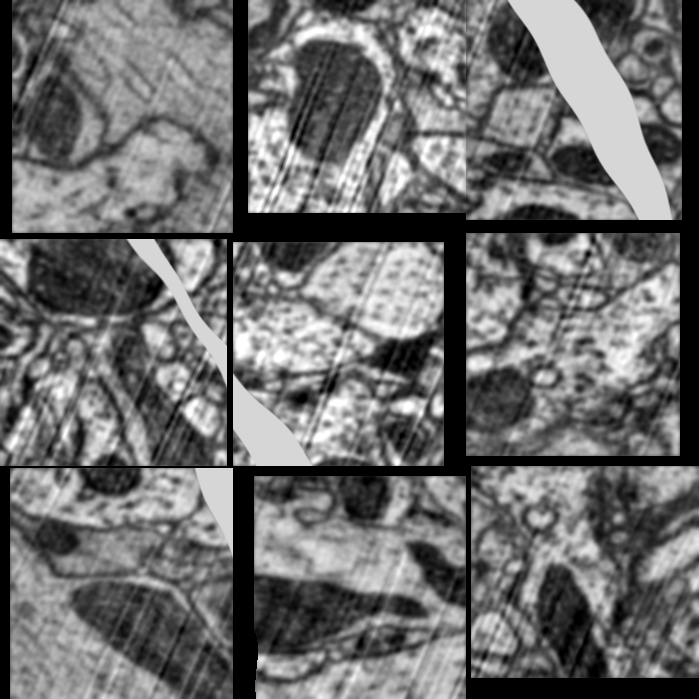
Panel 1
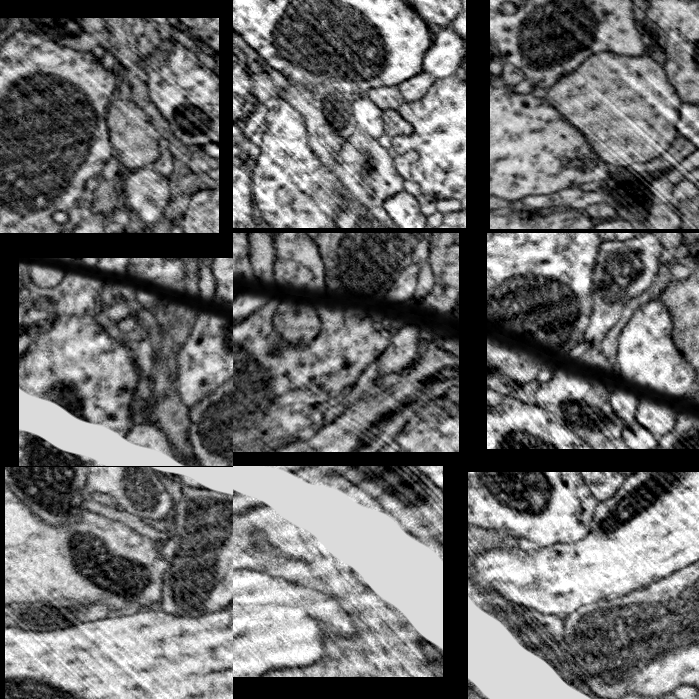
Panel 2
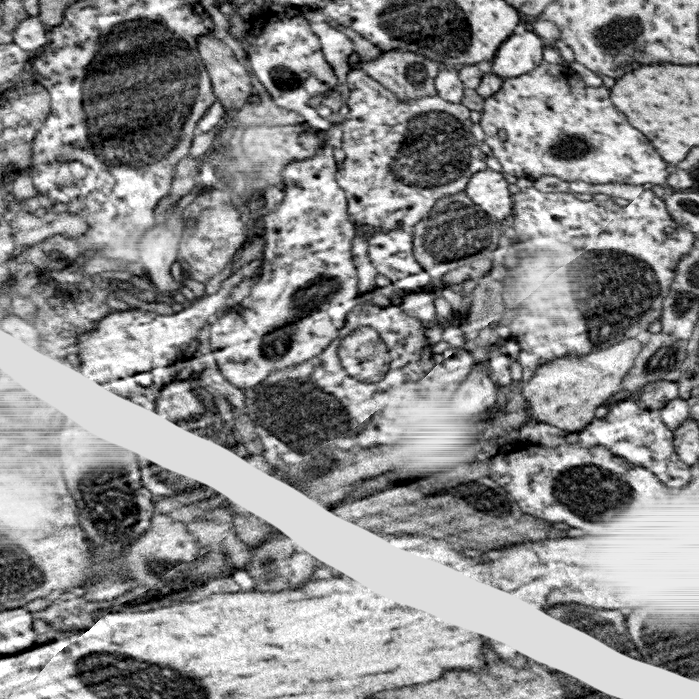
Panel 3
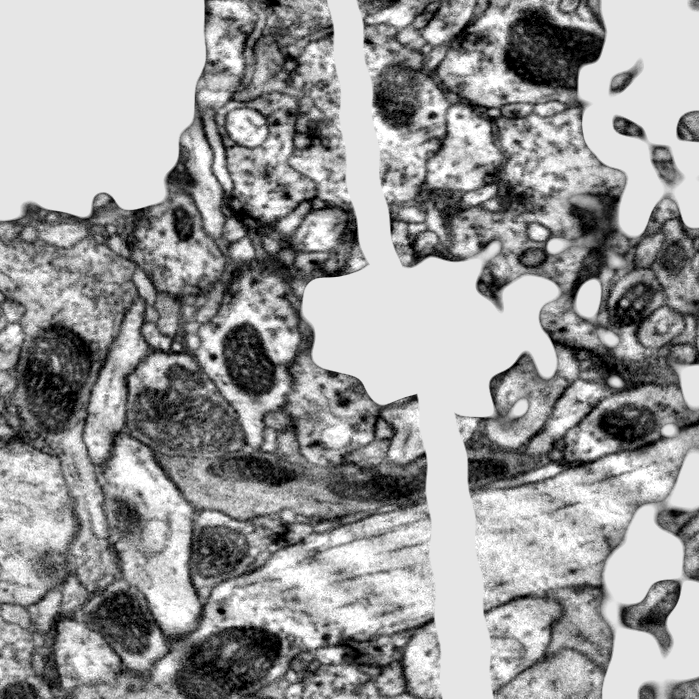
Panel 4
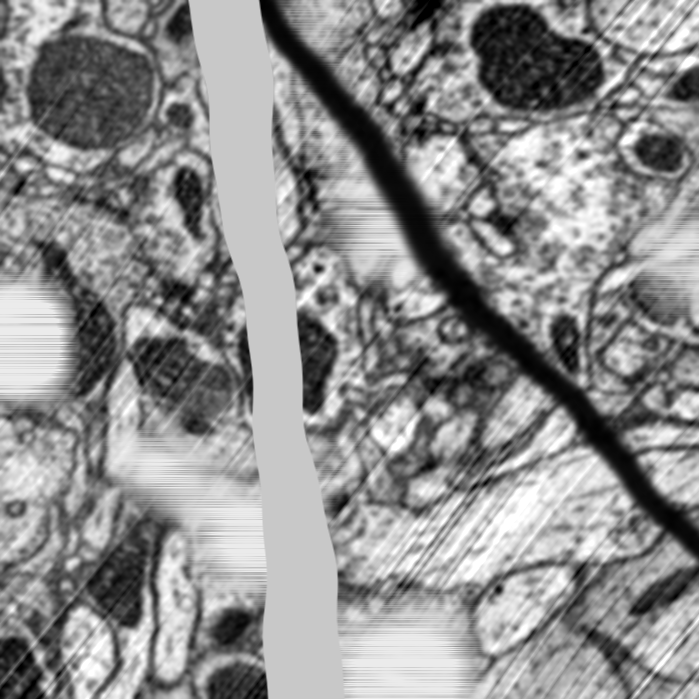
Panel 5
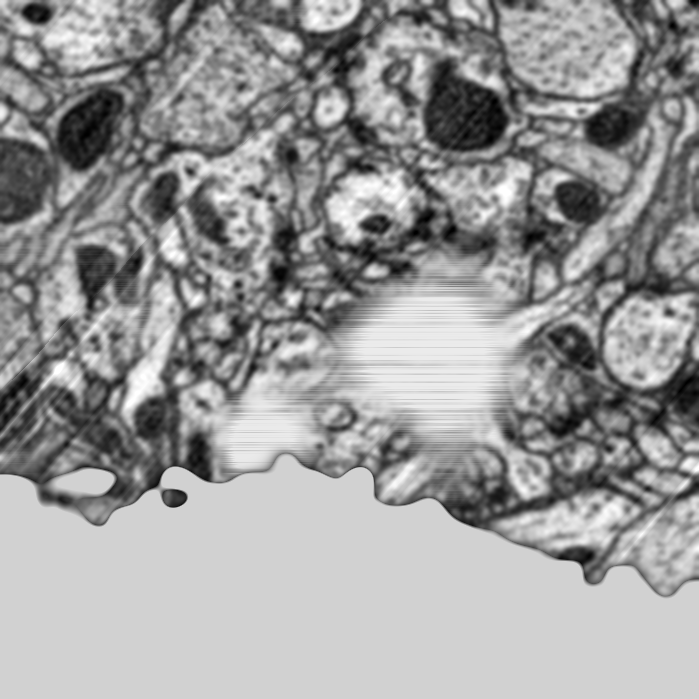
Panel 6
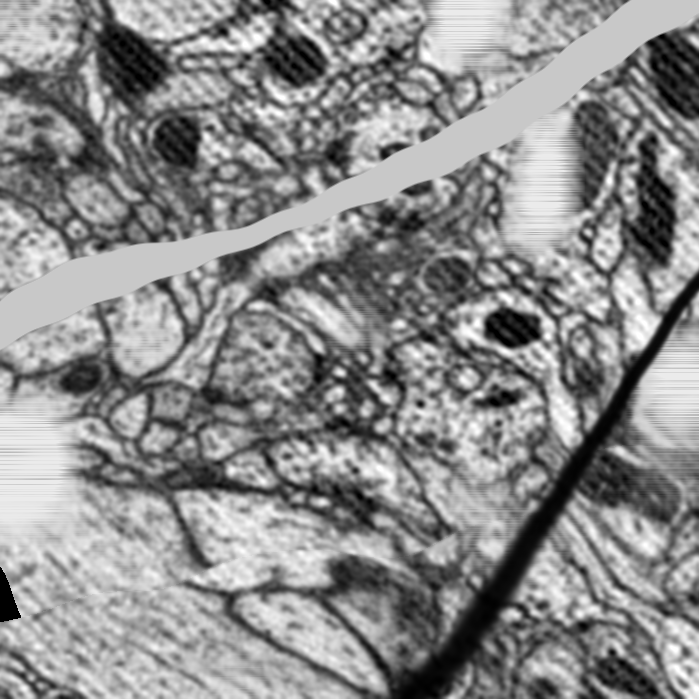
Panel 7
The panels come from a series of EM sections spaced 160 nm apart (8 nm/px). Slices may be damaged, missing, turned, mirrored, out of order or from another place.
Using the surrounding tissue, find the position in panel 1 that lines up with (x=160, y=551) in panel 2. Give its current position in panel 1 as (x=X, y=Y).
(x=24, y=86)

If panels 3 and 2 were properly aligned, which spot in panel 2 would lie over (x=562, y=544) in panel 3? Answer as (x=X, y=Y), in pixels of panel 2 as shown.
(x=492, y=546)

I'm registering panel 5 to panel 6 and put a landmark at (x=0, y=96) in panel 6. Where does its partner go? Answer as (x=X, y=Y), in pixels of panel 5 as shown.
(x=93, y=7)

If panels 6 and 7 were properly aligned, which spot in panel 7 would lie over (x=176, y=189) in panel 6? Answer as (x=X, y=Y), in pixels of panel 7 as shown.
(x=579, y=118)

